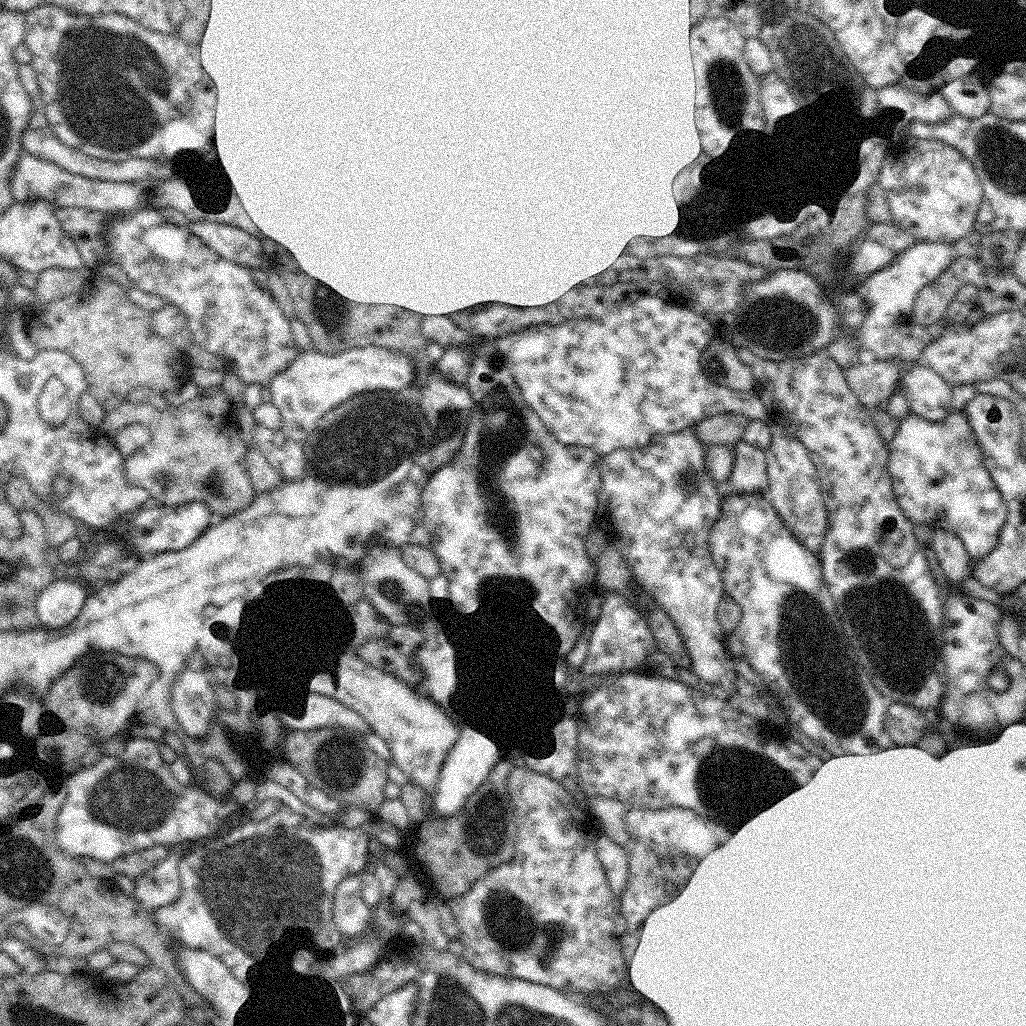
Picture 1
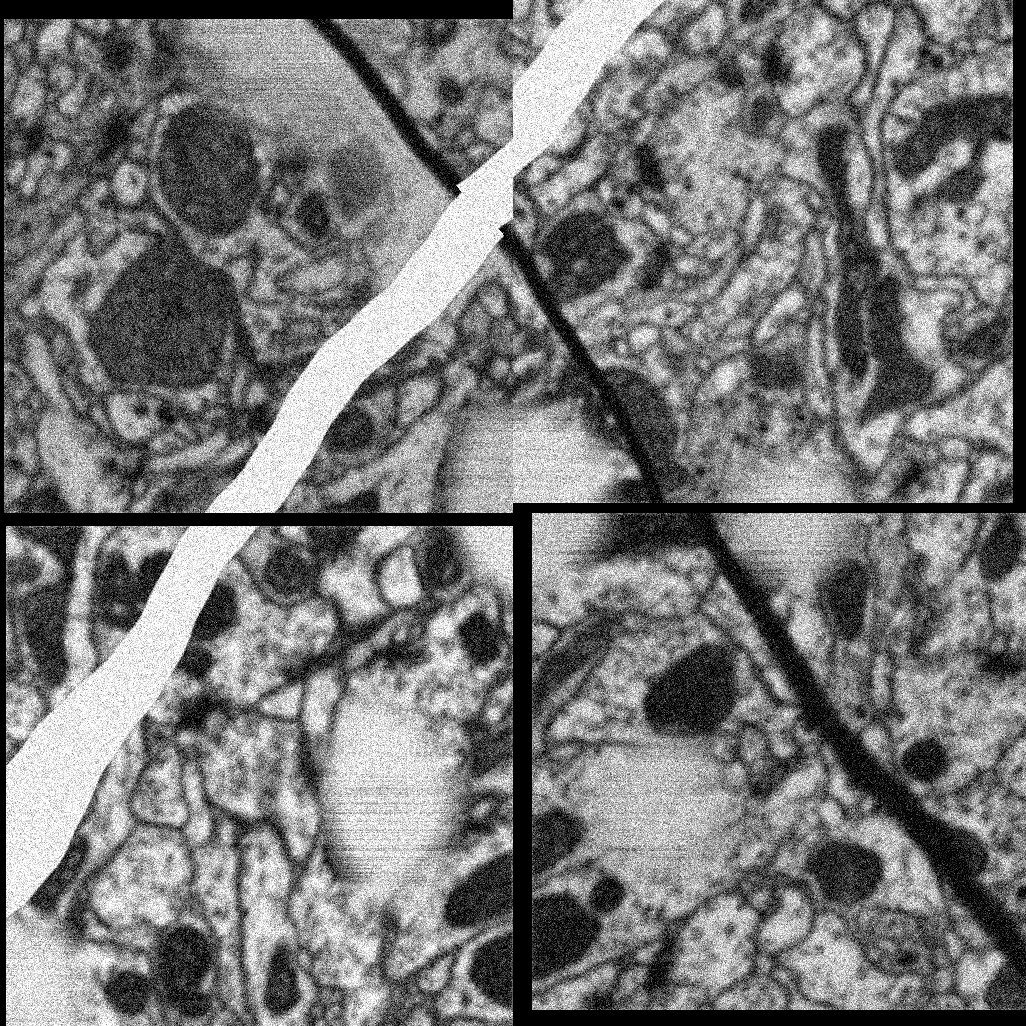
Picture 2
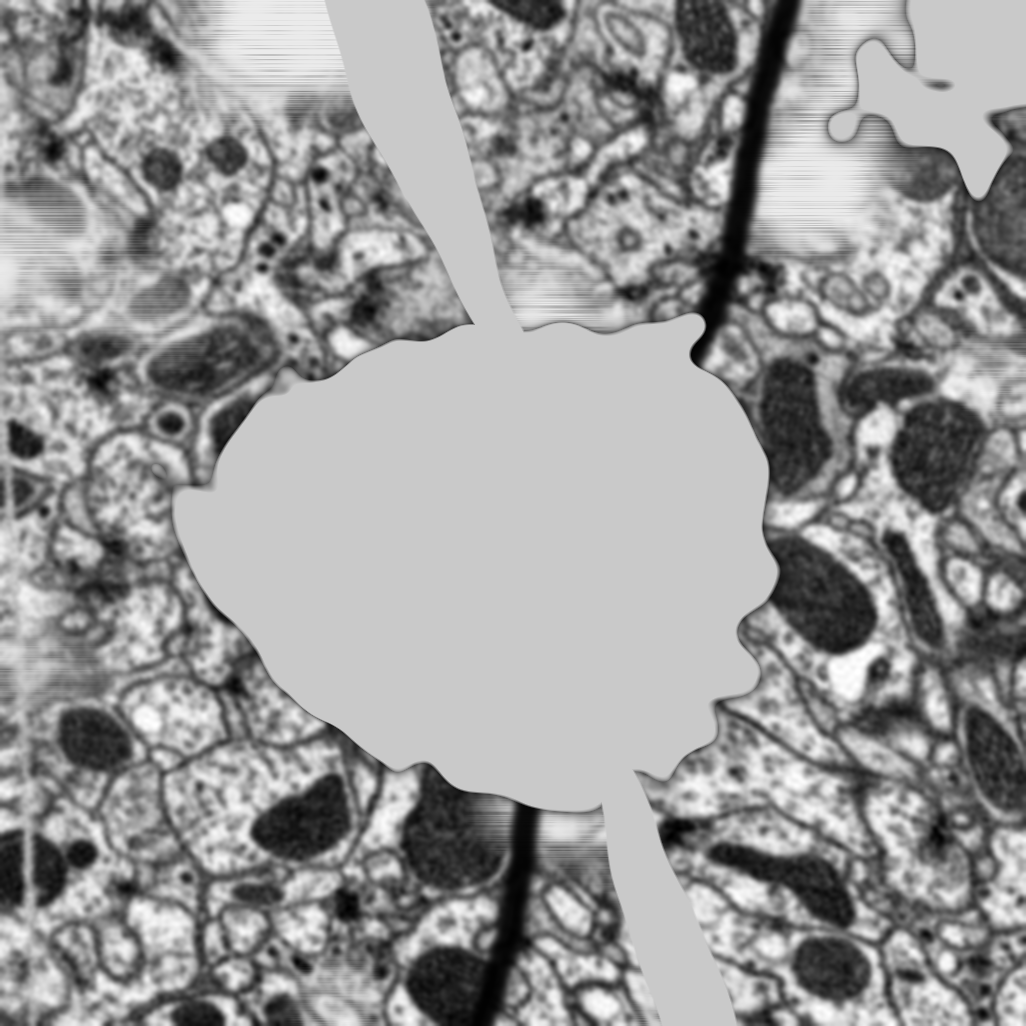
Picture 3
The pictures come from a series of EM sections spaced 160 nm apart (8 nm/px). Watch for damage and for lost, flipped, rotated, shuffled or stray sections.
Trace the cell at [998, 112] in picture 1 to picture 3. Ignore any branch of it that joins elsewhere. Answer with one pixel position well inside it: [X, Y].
[238, 974]

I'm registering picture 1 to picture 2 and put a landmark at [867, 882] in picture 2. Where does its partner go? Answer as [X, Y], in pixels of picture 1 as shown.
[892, 319]

